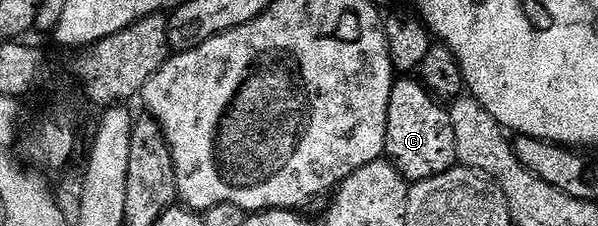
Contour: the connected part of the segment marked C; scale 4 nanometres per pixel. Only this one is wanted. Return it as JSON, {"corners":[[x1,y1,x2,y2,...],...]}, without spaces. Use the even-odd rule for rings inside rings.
{"corners":[[400,77,392,84,384,153,388,162,398,169,398,173,402,173,412,183,438,177,438,173,446,173,457,166,454,129,450,125,445,104,435,99,419,78]]}

